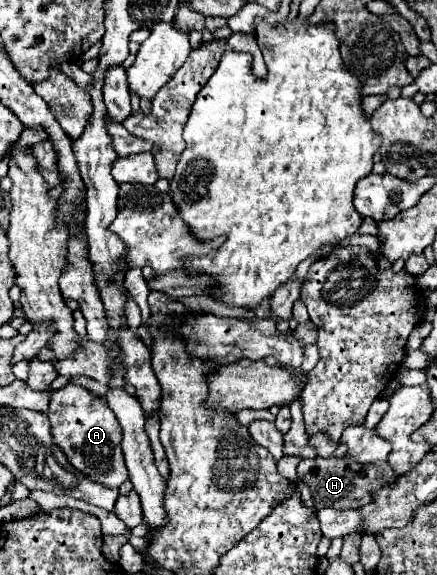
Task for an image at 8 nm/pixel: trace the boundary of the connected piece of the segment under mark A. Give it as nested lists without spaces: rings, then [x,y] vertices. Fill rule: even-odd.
[[[68,384],[52,394],[48,420],[52,424],[54,444],[66,454],[68,462],[76,470],[106,488],[118,488],[128,480],[124,454],[120,450],[120,424],[104,398],[88,394],[88,390],[82,386]]]

